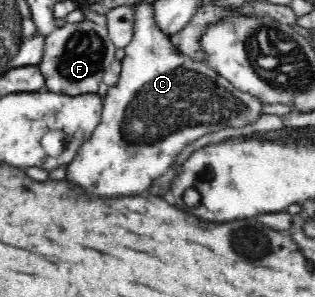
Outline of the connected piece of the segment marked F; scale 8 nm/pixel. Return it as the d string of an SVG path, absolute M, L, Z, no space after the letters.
M86 19L64 24L48 35L46 53L39 64L47 80L47 90L72 98L96 95L104 74L116 61L114 52L116 46L111 42L106 27Z

